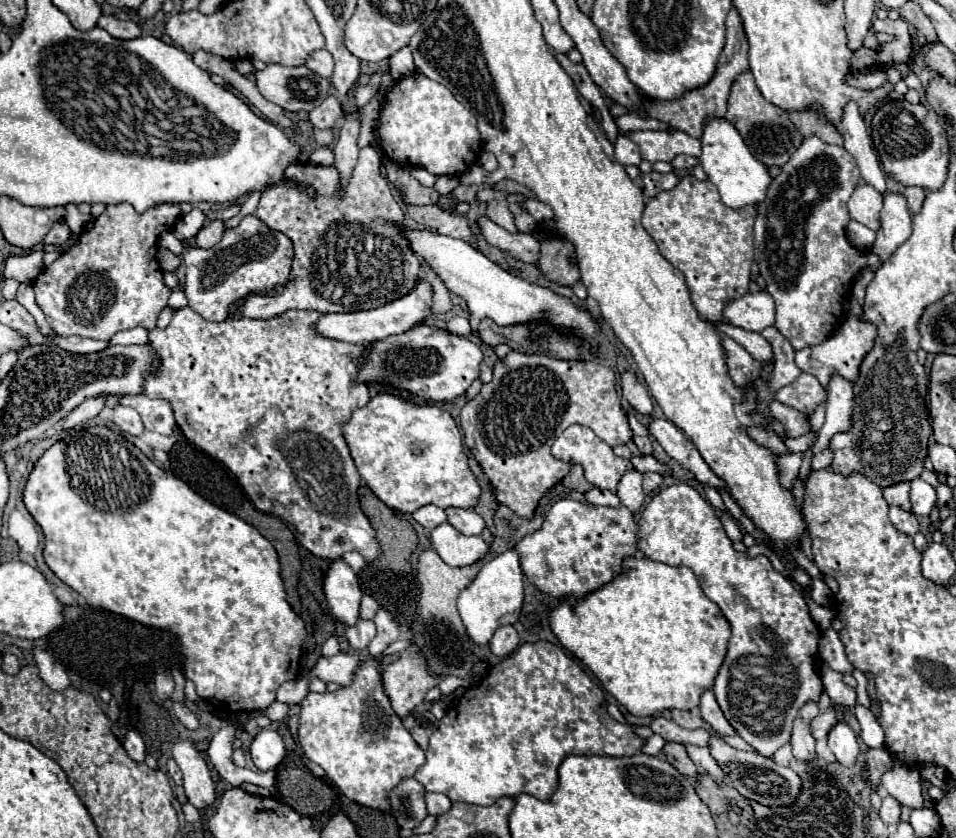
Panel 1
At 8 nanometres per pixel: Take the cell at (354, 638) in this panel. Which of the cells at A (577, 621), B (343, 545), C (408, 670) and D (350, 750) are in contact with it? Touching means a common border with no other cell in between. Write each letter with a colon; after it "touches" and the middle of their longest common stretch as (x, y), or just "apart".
A: apart
B: apart
C: apart
D: touches (374, 636)

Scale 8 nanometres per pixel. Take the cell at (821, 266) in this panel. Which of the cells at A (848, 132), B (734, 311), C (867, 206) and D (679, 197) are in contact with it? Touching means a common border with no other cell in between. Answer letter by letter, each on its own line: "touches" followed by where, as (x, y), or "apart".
A: touches (854, 161)
B: touches (774, 305)
C: touches (849, 199)
D: touches (753, 234)

